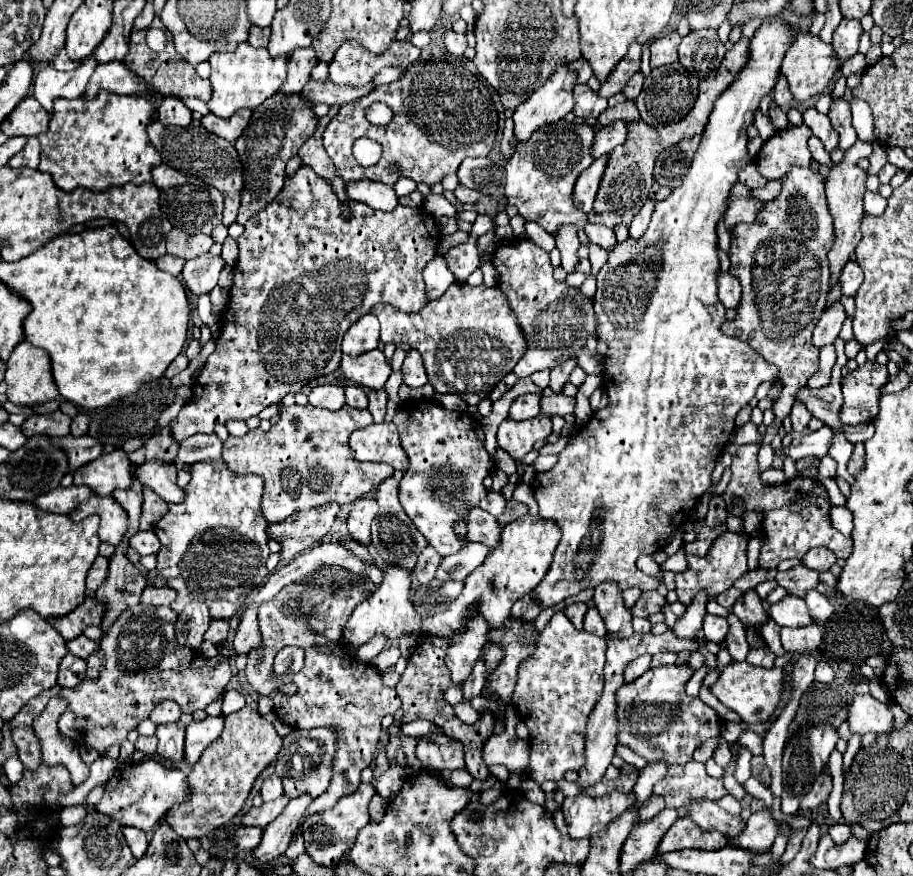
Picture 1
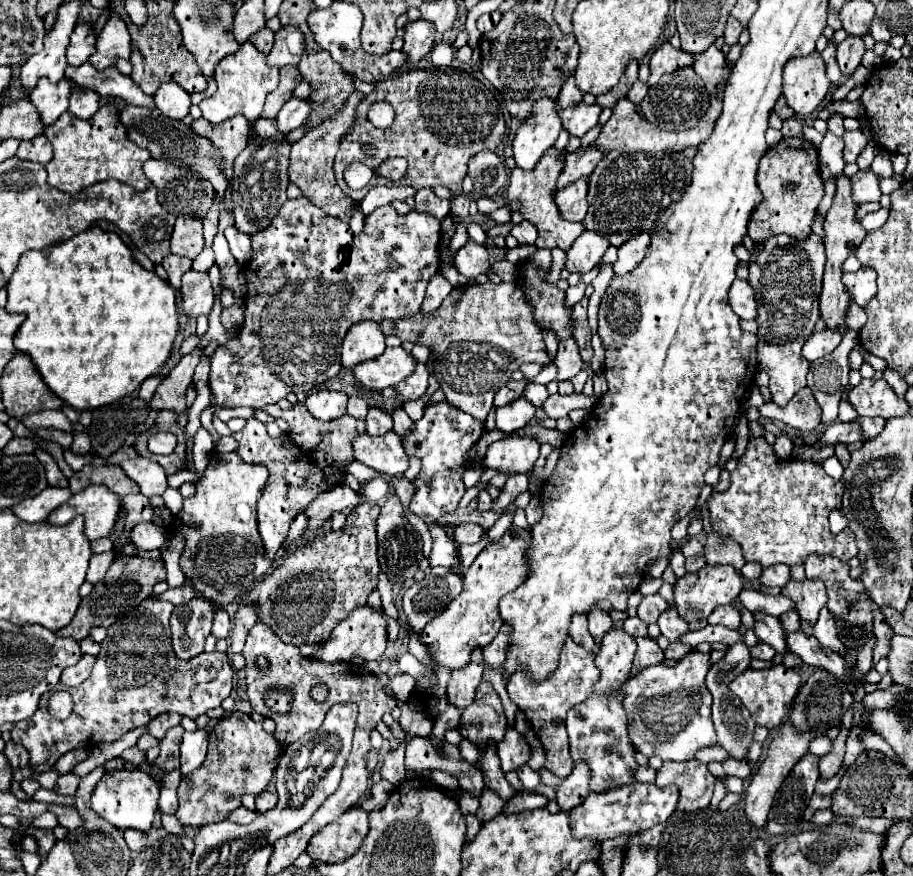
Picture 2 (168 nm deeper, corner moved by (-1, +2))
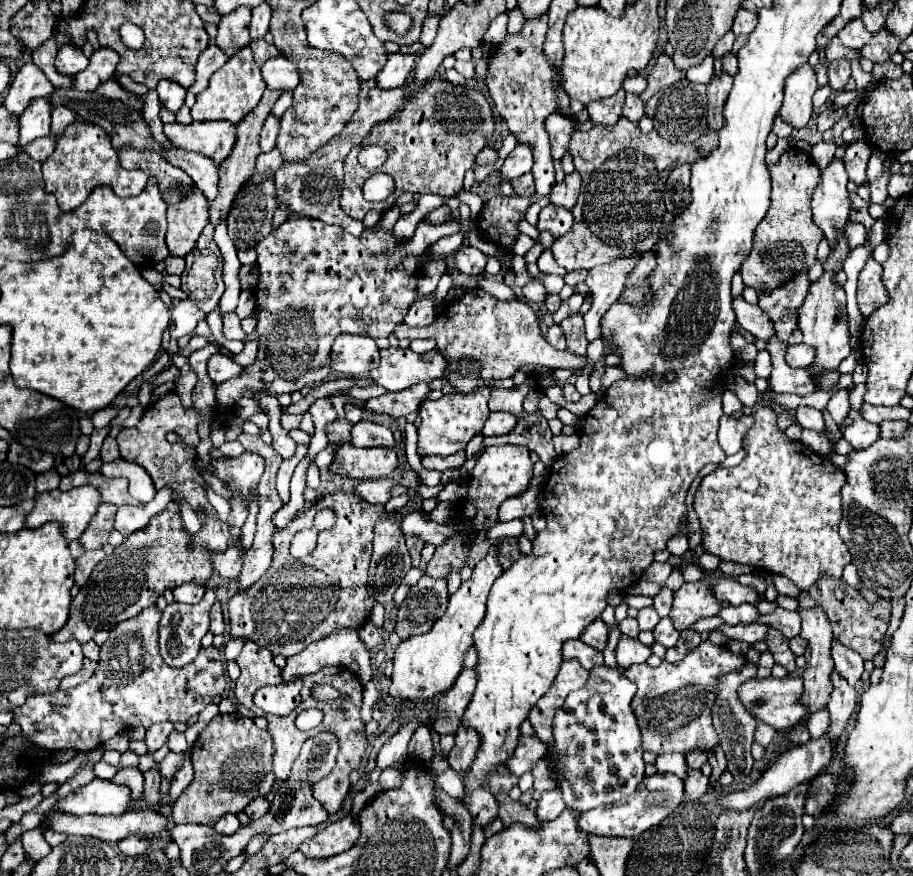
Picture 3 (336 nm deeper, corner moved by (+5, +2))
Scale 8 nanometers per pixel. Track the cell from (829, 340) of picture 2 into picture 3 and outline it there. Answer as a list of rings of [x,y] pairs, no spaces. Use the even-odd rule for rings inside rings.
[[[790,345],[786,351],[786,363],[794,369],[798,367],[810,367],[814,361],[814,349],[810,349],[808,345]]]

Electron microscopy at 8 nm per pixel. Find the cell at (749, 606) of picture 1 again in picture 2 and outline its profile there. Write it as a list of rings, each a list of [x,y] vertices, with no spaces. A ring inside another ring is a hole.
[[[754,613],[754,617],[756,617],[756,625],[754,625],[756,637],[762,643],[772,645],[776,649],[776,653],[780,653],[780,655],[788,653],[786,633],[784,633],[784,629],[780,625],[780,619],[772,617],[772,615],[764,615],[764,613]]]

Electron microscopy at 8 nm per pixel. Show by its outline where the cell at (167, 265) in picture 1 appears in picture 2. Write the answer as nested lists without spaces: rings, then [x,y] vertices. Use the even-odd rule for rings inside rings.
[[[168,255],[168,257],[162,261],[162,267],[164,267],[166,273],[168,273],[168,283],[170,283],[174,289],[180,289],[182,273],[188,271],[188,269],[192,267],[192,259],[176,257],[176,255]]]

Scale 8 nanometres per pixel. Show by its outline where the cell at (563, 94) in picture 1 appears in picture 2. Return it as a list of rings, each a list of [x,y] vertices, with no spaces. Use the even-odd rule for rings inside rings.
[[[540,101],[528,121],[522,121],[514,137],[514,159],[520,169],[534,169],[540,157],[560,135],[560,117],[556,101]]]

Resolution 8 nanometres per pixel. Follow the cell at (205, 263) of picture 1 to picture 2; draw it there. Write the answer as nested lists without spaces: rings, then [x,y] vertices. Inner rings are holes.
[[[188,271],[182,277],[182,309],[190,319],[198,319],[200,315],[208,317],[214,305],[214,295],[212,295],[212,285],[210,285],[210,277],[204,271]]]

